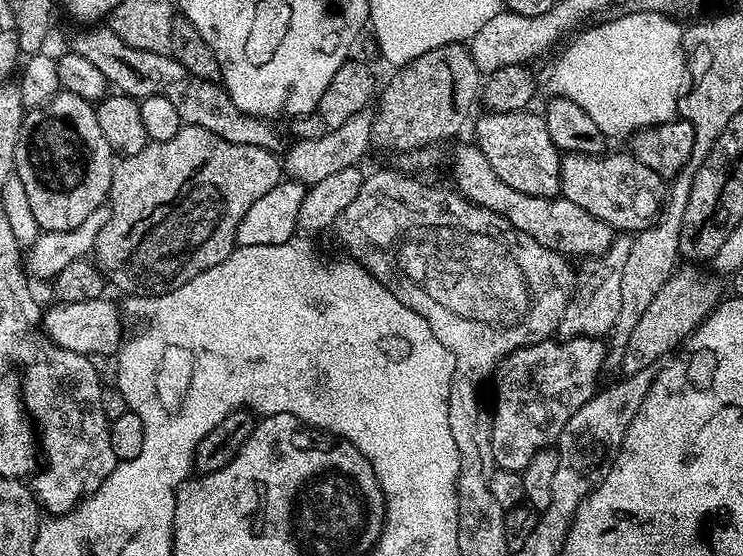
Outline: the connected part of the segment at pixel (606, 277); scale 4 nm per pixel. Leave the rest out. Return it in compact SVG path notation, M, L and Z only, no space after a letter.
M620 234L613 239L610 247L601 256L589 256L581 268L574 272L572 299L569 300L563 318L560 319L559 331L573 336L594 336L604 338L611 333L614 322L618 322L618 309L622 303L622 266L630 255L631 239Z

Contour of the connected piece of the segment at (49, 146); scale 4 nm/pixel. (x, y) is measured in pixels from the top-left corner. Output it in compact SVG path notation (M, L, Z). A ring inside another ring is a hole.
M60 90L56 95L52 96L40 108L33 108L25 111L24 121L20 127L20 141L18 142L18 150L16 151L16 162L14 165L14 176L22 182L22 186L26 189L26 202L30 202L30 214L34 214L34 222L40 232L61 232L62 230L74 230L74 226L81 225L86 222L89 214L94 214L94 210L105 207L108 200L108 191L112 185L112 170L114 167L114 153L110 142L106 142L102 130L98 127L98 118L96 117L96 109L89 101L83 100L78 94Z

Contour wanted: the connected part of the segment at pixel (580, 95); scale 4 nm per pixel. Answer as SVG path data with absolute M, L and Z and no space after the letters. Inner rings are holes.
M660 12L623 15L597 28L585 27L552 72L555 91L586 110L608 138L628 138L642 128L677 119L678 93L686 72L682 28L675 19Z

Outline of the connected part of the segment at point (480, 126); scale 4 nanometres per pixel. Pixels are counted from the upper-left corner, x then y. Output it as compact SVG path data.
M532 110L518 112L485 111L485 116L476 124L476 147L486 154L486 162L506 182L522 194L532 194L538 198L560 196L561 151L550 140L547 122L543 115L535 116Z

